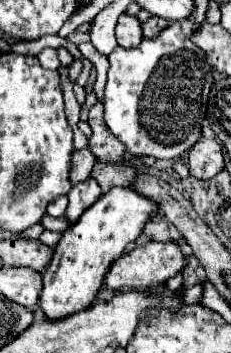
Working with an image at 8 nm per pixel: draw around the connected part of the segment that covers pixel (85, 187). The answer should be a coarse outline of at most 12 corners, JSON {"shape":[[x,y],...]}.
{"shape":[[95,179],[75,185],[67,193],[63,217],[77,223],[99,197]]}

